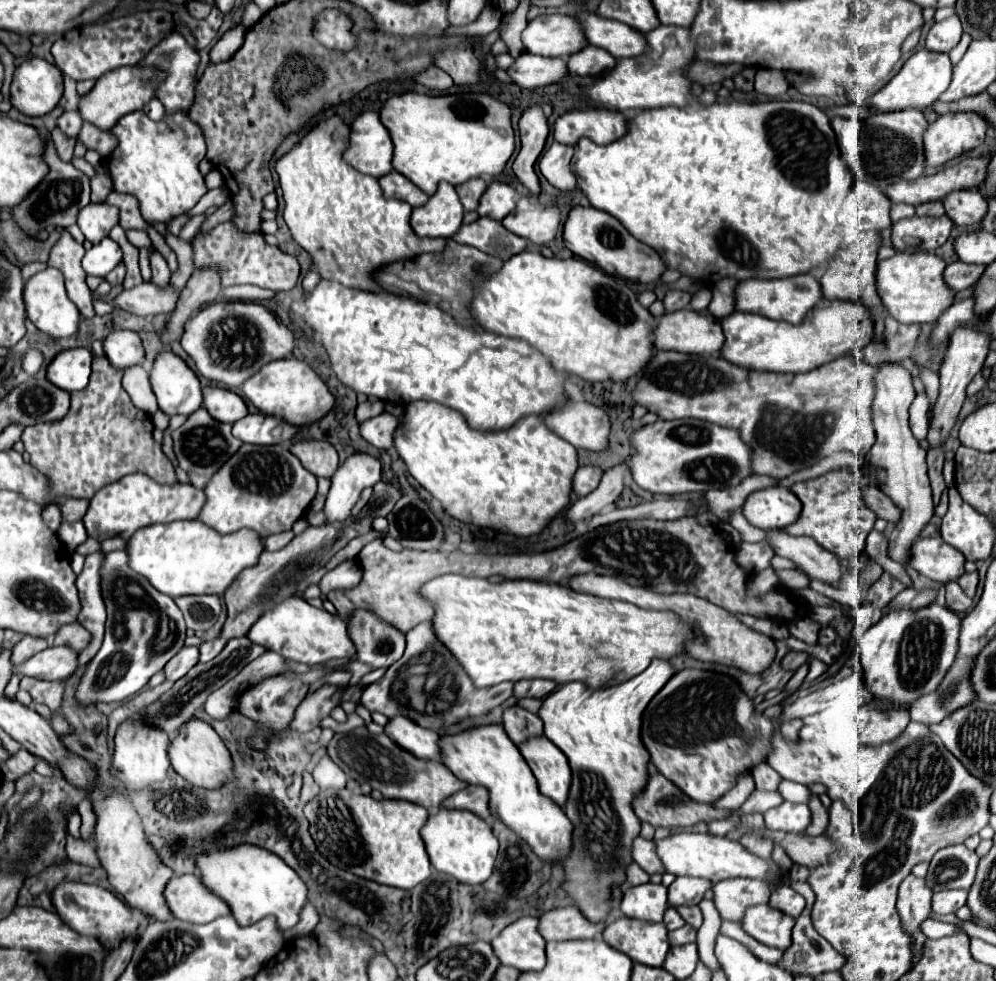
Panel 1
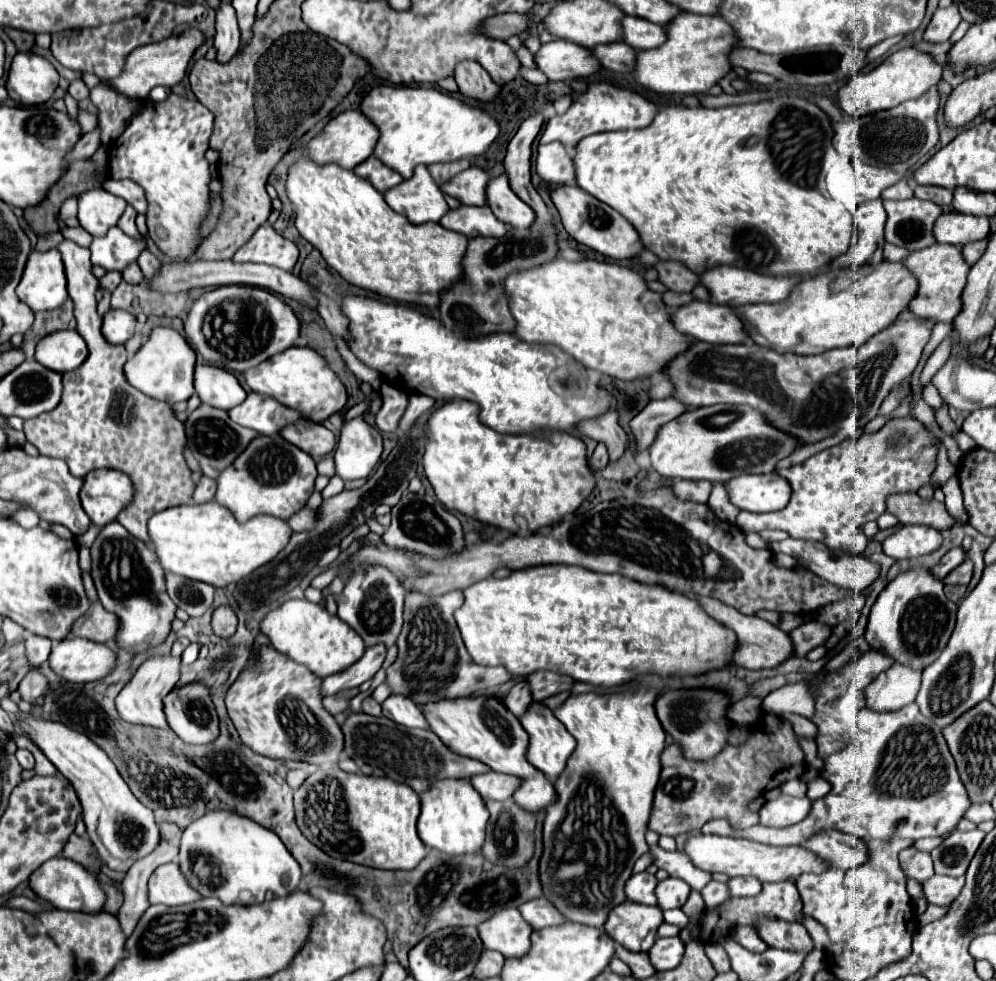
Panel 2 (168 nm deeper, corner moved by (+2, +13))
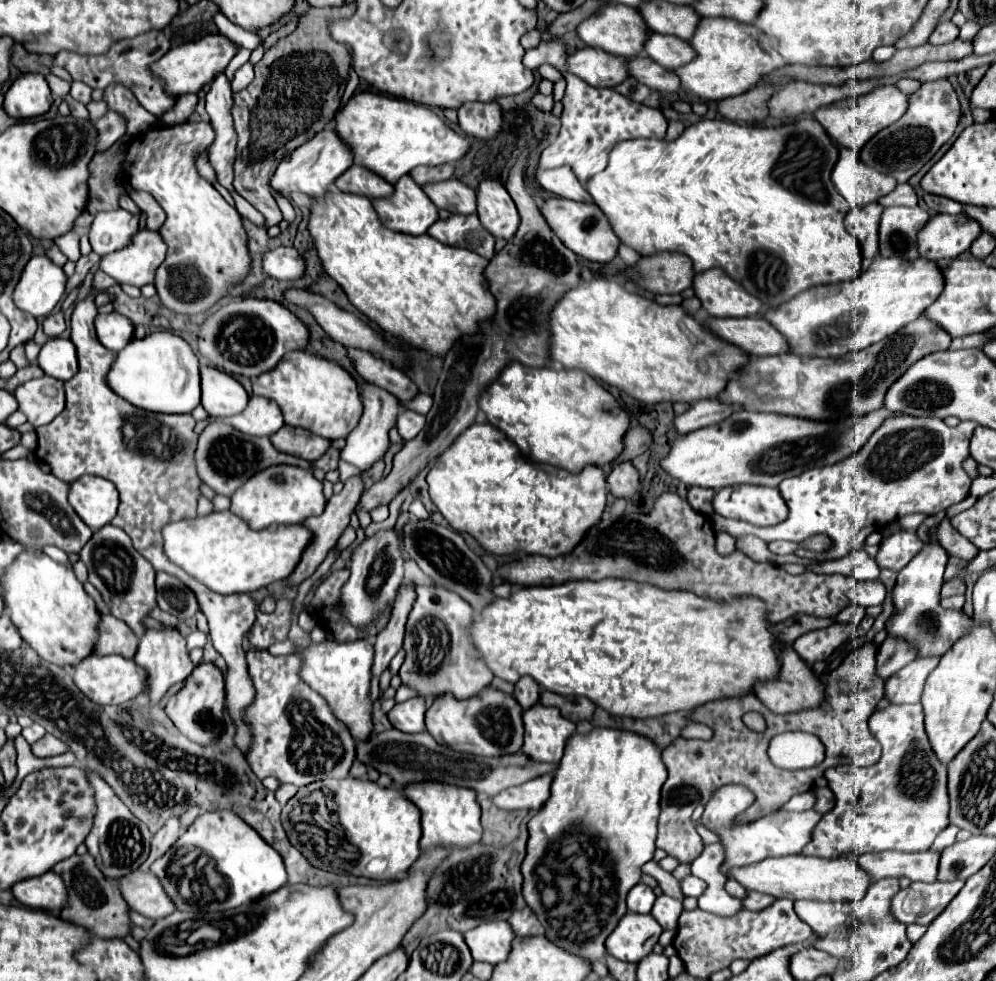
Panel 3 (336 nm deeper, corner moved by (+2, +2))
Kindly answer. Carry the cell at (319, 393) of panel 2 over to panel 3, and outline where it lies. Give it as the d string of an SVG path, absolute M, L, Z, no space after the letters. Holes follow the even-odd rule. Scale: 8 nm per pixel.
M307 352L285 354L273 370L253 380L253 394L273 400L281 408L285 424L301 426L327 440L345 438L363 414L355 380L339 364Z

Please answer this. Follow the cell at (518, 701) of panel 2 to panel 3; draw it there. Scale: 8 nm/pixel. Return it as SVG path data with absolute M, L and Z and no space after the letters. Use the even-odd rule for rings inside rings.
M529 676L521 678L521 680L515 684L515 692L513 692L515 700L519 702L519 706L521 706L523 710L535 706L535 704L539 702L539 694L541 694L539 684L537 684L533 678L529 678Z

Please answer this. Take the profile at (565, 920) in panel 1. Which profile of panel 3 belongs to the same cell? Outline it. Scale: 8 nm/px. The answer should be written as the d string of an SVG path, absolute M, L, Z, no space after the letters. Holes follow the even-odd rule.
M523 908L523 910L513 912L513 916L509 918L509 924L513 926L513 932L517 936L541 936L541 934L545 934L543 924L537 920L537 916L531 908Z

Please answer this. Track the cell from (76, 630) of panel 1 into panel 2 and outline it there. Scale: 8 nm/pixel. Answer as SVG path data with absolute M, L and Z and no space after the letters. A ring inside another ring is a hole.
M95 601L89 607L89 611L83 617L79 617L79 621L75 621L75 625L71 629L73 637L85 637L95 643L113 641L113 637L117 637L117 633L119 633L117 615L105 611L99 601Z

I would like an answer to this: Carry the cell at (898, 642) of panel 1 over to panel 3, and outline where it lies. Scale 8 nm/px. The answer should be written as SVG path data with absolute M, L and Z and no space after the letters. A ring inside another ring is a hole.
M937 512L929 516L917 530L917 534L925 540L925 548L899 572L895 588L893 588L893 616L885 622L889 636L899 636L915 644L917 658L921 656L943 656L961 636L969 632L971 618L965 616L961 610L947 610L941 606L941 584L943 584L943 572L947 564L947 552L935 544L929 542L929 530L937 526L945 518L945 512Z

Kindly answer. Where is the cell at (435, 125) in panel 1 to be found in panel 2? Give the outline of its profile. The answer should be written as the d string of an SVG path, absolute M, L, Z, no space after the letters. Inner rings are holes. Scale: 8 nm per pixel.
M379 85L363 97L359 111L379 129L373 155L403 179L409 179L417 165L447 163L481 155L499 135L499 125L493 117L435 87Z

